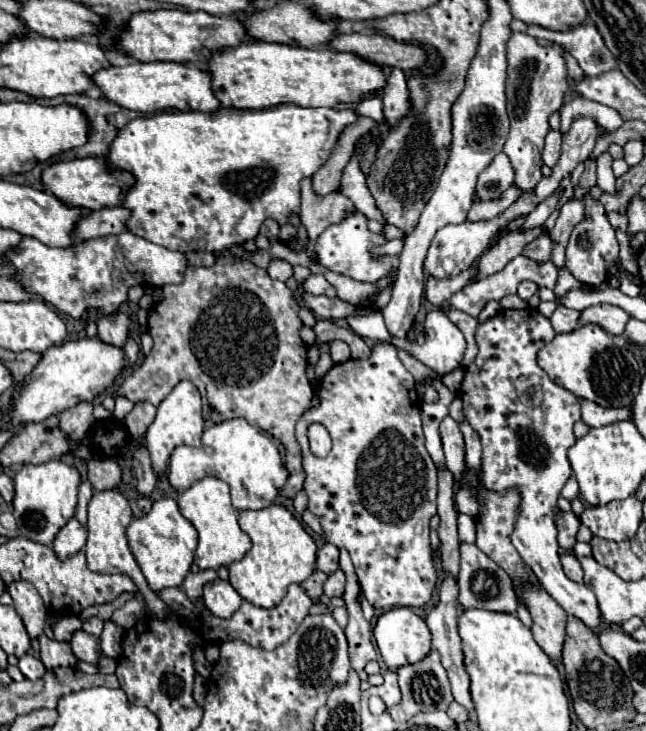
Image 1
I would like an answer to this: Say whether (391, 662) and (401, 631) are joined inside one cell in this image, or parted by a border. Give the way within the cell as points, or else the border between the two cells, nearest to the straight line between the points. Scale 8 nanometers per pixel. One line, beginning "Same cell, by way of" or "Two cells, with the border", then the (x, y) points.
Same cell, by way of (398, 647)

